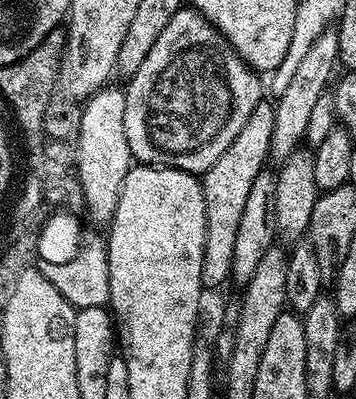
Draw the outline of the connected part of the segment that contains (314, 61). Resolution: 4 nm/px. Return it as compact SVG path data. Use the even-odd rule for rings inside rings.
M329 27L322 31L322 35L318 35L318 39L314 39L310 51L306 51L306 56L300 60L298 67L291 70L290 83L282 86L279 90L280 98L274 101L274 131L270 135L268 148L268 156L272 161L281 163L299 148L306 127L310 124L314 103L318 103L319 96L329 90L335 69L338 69L338 35L335 28Z

